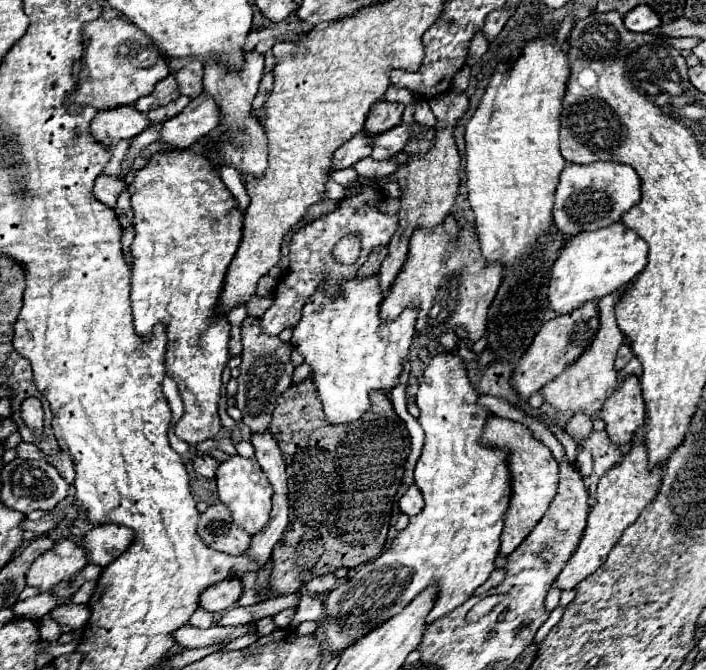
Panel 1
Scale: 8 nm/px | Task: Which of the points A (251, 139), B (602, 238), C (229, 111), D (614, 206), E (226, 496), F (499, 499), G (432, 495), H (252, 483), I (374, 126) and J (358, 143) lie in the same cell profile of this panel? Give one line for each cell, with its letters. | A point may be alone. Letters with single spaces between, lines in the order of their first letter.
A C
B
D
E H
F G
I
J

